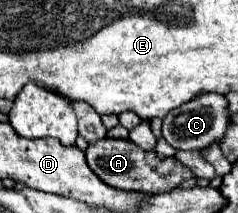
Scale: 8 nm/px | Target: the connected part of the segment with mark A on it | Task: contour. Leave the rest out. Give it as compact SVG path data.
M102 139L88 143L88 149L84 151L86 161L90 169L106 183L112 185L114 189L124 189L124 191L138 191L138 193L164 193L172 191L178 187L182 181L192 179L192 171L174 157L168 159L158 159L154 151L142 151L138 145L134 145L128 139Z

